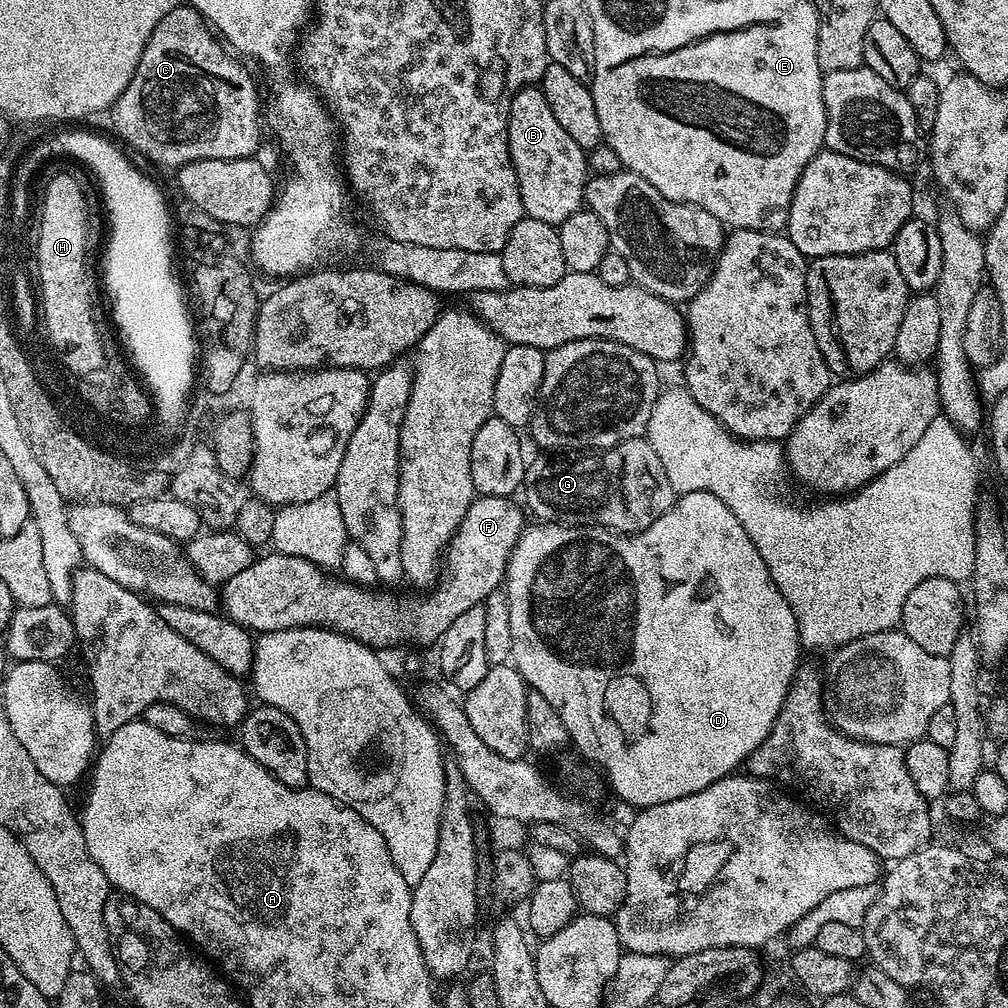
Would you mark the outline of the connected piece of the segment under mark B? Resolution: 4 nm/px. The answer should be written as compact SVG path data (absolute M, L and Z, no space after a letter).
M539 86L521 88L510 102L508 149L512 155L524 210L531 219L558 226L563 220L570 218L570 214L581 211L584 204L584 185L590 179L588 157L585 149L580 148L578 142L574 142L574 138L570 138L570 134L566 134L566 130L562 130L561 124L555 120L550 102L546 102L544 91Z

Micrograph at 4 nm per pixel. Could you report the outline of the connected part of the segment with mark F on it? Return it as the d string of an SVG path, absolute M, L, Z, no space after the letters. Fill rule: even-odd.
M477 495L473 499L472 505L462 518L462 522L458 526L455 534L450 538L448 547L444 549L442 557L442 567L438 572L438 579L434 587L427 594L412 594L416 596L408 596L399 604L394 597L391 596L391 591L380 590L384 592L372 592L371 587L351 584L349 580L341 578L336 574L329 574L319 564L310 562L306 558L298 558L297 556L282 556L279 554L271 554L272 556L264 556L253 559L250 566L246 566L246 570L241 570L239 574L234 574L234 578L230 578L222 585L222 612L229 620L235 624L240 624L241 627L247 628L253 634L263 634L265 632L277 632L278 630L286 630L287 628L330 628L333 632L341 632L343 636L354 638L358 642L362 642L365 646L372 650L381 650L380 648L392 648L395 644L432 644L435 645L442 638L442 634L446 634L446 630L450 626L450 622L454 622L454 618L458 618L458 614L462 614L466 610L470 610L474 606L483 604L484 600L490 593L499 589L504 584L504 571L508 568L508 559L514 550L514 546L518 542L518 538L523 534L526 527L526 512L519 503L515 504L515 499L506 496L482 496Z

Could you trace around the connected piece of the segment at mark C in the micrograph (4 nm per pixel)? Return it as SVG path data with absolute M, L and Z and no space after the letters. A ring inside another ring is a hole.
M187 6L170 10L154 26L154 34L150 34L142 58L138 58L134 78L130 78L126 90L112 104L110 115L117 134L134 151L171 170L199 160L255 157L260 148L260 92L239 62L198 10Z

